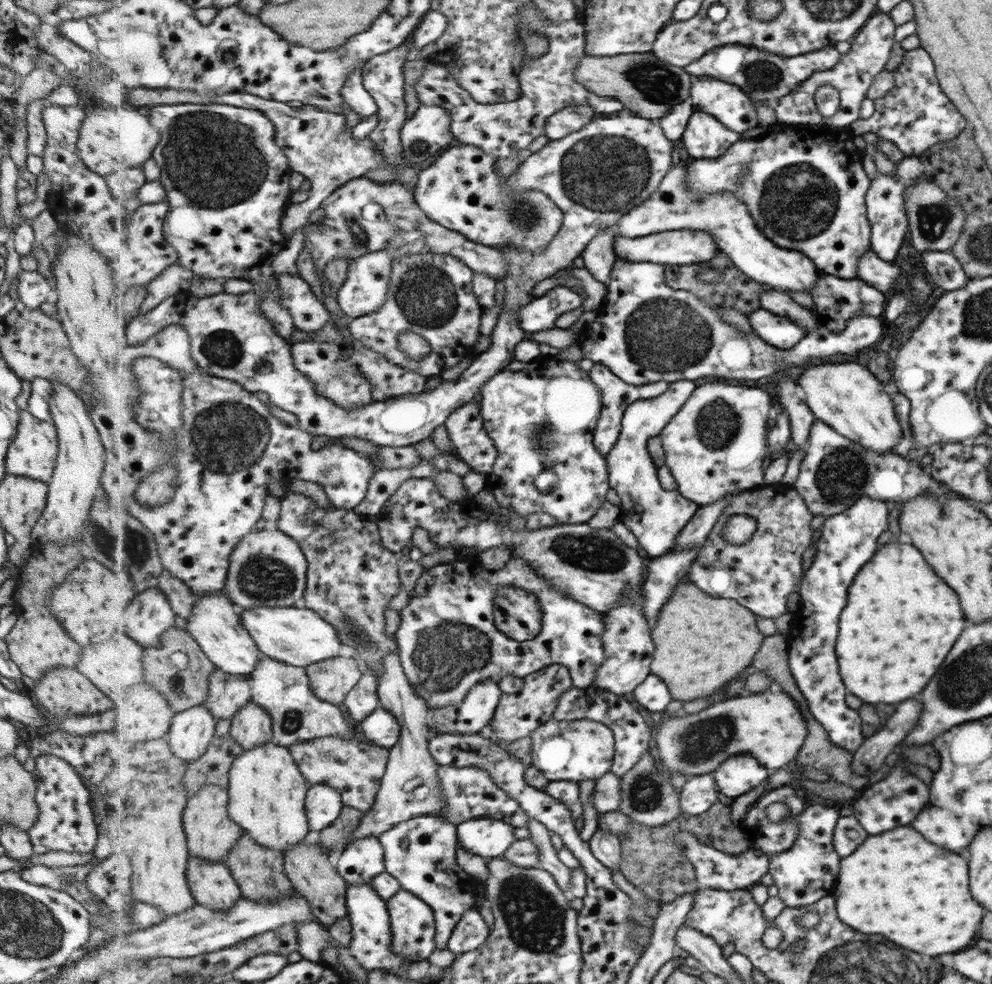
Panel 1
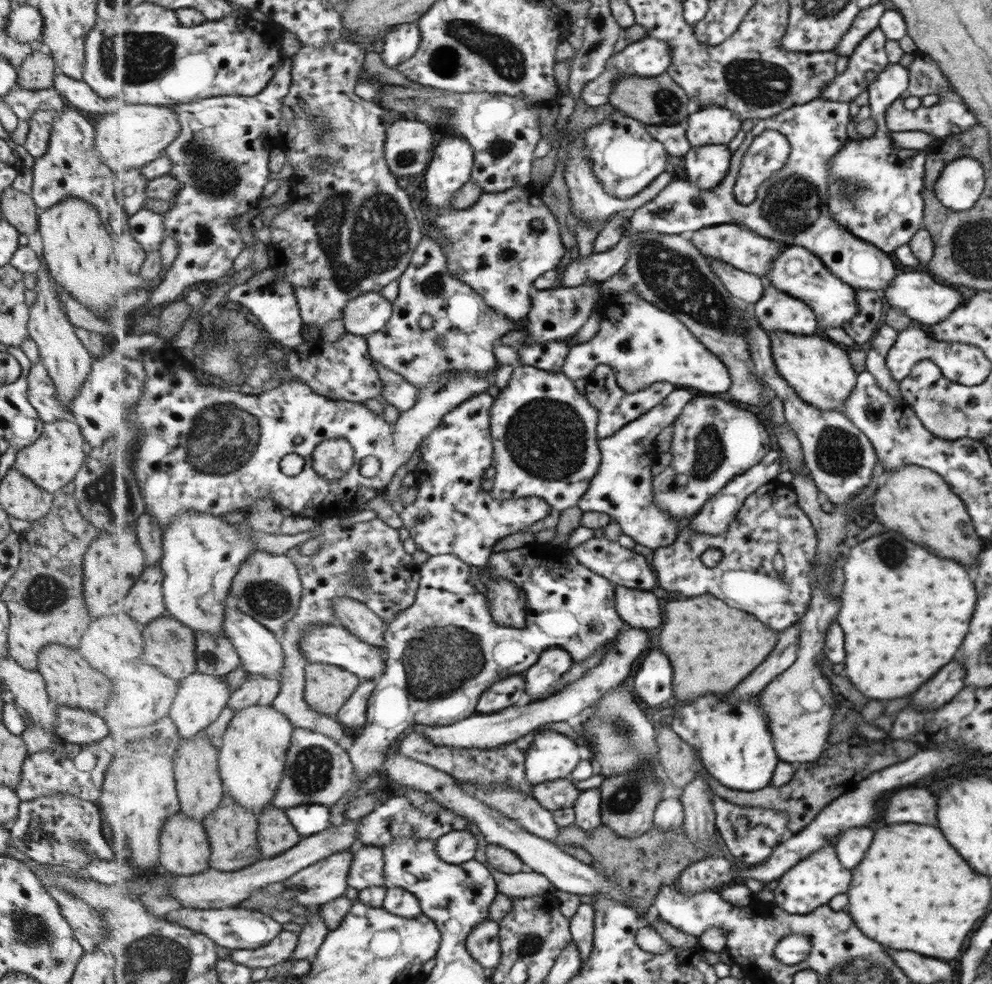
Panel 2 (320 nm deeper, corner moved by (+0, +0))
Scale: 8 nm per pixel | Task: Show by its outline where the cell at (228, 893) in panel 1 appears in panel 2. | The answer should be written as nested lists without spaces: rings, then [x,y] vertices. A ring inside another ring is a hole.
[[[182,811],[171,816],[163,825],[161,837],[160,864],[173,876],[191,876],[210,868],[211,849],[210,837],[205,832],[205,824],[185,816]]]

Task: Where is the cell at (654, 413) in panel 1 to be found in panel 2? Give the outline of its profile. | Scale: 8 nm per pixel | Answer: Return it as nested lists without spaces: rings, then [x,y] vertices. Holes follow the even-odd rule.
[[[675,390],[661,404],[616,434],[606,439],[601,438],[602,466],[591,481],[589,490],[578,502],[578,507],[584,513],[610,514],[621,526],[623,533],[631,535],[638,544],[652,550],[672,545],[688,521],[669,516],[654,502],[654,476],[651,474],[654,458],[649,456],[657,453],[655,438],[659,436],[659,432],[671,424],[674,425],[691,400],[693,394],[689,390]]]

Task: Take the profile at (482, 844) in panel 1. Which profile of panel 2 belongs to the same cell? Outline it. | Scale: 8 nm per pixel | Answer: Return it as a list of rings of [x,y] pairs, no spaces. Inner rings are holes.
[[[468,830],[454,831],[437,840],[437,850],[449,864],[464,864],[475,859],[477,838]]]

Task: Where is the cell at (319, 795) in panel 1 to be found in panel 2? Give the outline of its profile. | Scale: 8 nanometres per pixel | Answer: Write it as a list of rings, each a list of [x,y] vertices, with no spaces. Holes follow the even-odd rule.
[[[302,805],[285,811],[303,837],[313,836],[331,828],[331,808],[327,805]]]

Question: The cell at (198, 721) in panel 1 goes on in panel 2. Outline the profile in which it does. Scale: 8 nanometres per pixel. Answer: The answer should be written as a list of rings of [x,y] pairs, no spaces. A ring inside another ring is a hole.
[[[198,670],[179,683],[180,687],[170,710],[170,717],[175,721],[178,733],[183,739],[193,738],[205,732],[206,728],[220,717],[222,711],[229,706],[233,693],[225,678],[203,674]]]

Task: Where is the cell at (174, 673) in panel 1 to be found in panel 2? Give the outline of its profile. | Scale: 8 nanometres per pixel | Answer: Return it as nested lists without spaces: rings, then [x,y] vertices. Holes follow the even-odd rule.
[[[161,616],[152,620],[147,626],[143,626],[142,635],[145,643],[143,658],[147,660],[147,663],[159,667],[167,676],[174,678],[177,682],[197,672],[196,632],[191,627],[172,616]]]

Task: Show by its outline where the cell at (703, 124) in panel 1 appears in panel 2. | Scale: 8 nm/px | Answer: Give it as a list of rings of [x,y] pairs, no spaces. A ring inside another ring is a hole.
[[[728,144],[693,146],[684,156],[687,177],[701,190],[715,188],[730,174],[732,156]]]

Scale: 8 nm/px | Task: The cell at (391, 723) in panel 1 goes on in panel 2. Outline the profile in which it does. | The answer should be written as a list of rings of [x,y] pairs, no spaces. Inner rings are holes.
[[[627,626],[617,636],[618,644],[608,652],[602,663],[592,668],[586,676],[567,684],[562,690],[557,691],[549,698],[537,700],[537,702],[522,702],[510,706],[505,710],[483,714],[475,712],[469,718],[456,722],[455,724],[446,724],[437,726],[436,724],[415,724],[411,730],[419,731],[428,739],[431,739],[436,745],[452,746],[457,748],[484,748],[490,749],[498,746],[508,745],[510,742],[520,739],[530,732],[537,732],[539,726],[549,724],[549,722],[565,722],[579,712],[592,707],[598,700],[612,688],[625,683],[627,676],[631,674],[631,668],[637,658],[649,648],[649,632],[644,628],[635,628]]]

